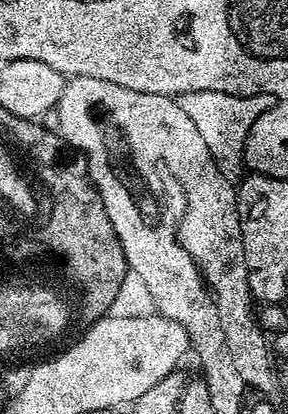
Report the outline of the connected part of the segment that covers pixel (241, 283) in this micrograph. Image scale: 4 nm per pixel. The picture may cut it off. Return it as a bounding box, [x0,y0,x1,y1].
[57,77,271,365]

